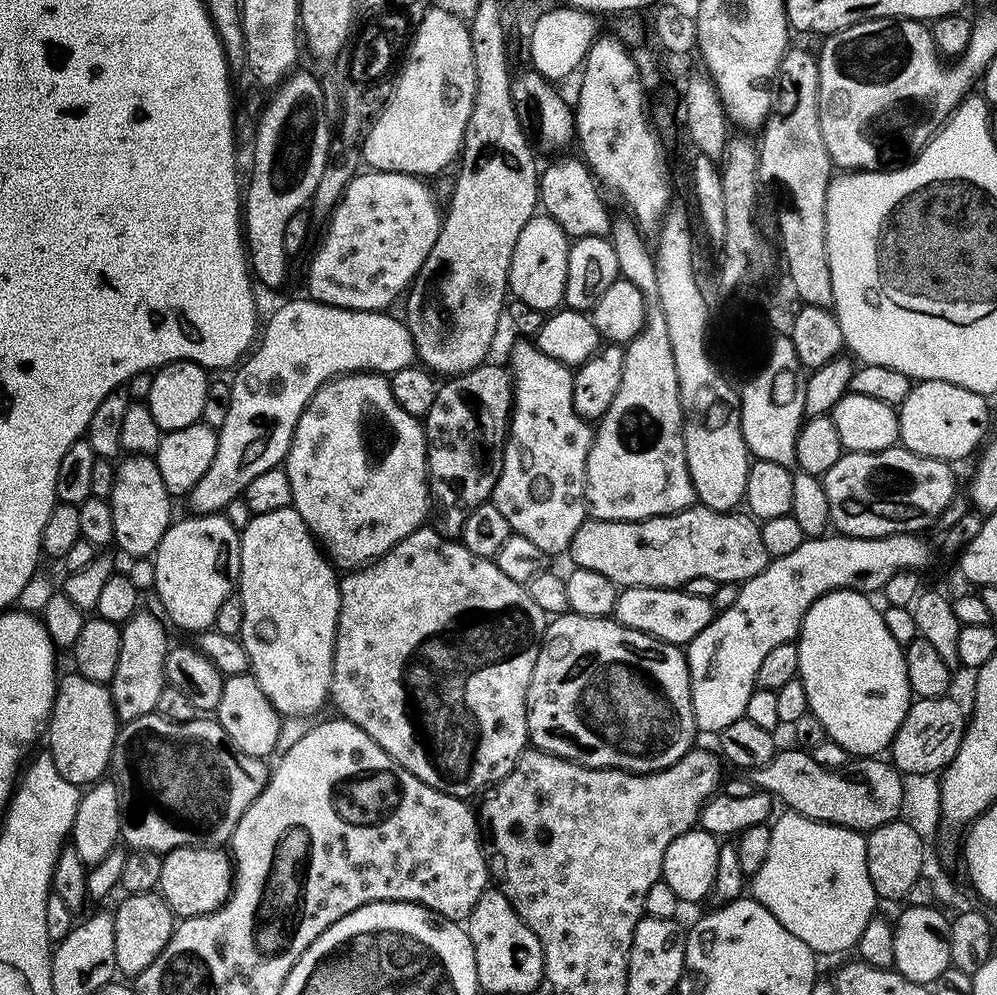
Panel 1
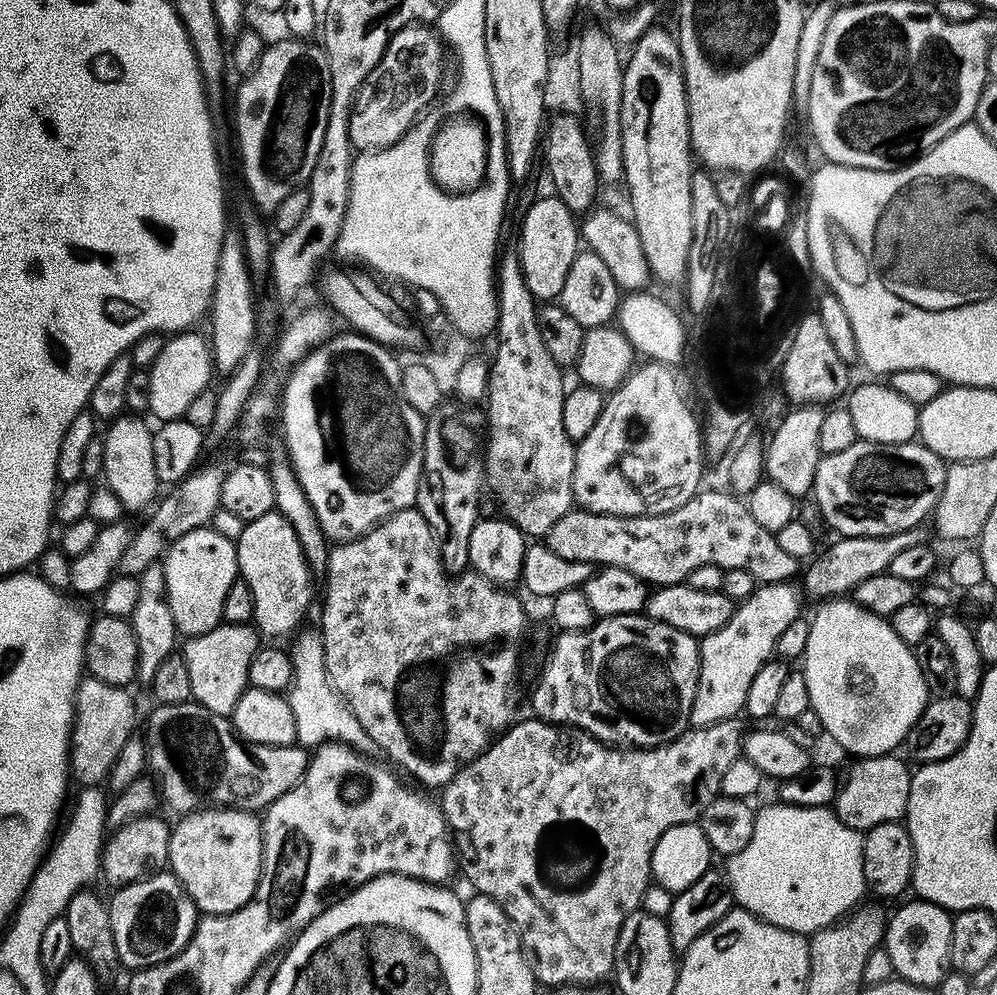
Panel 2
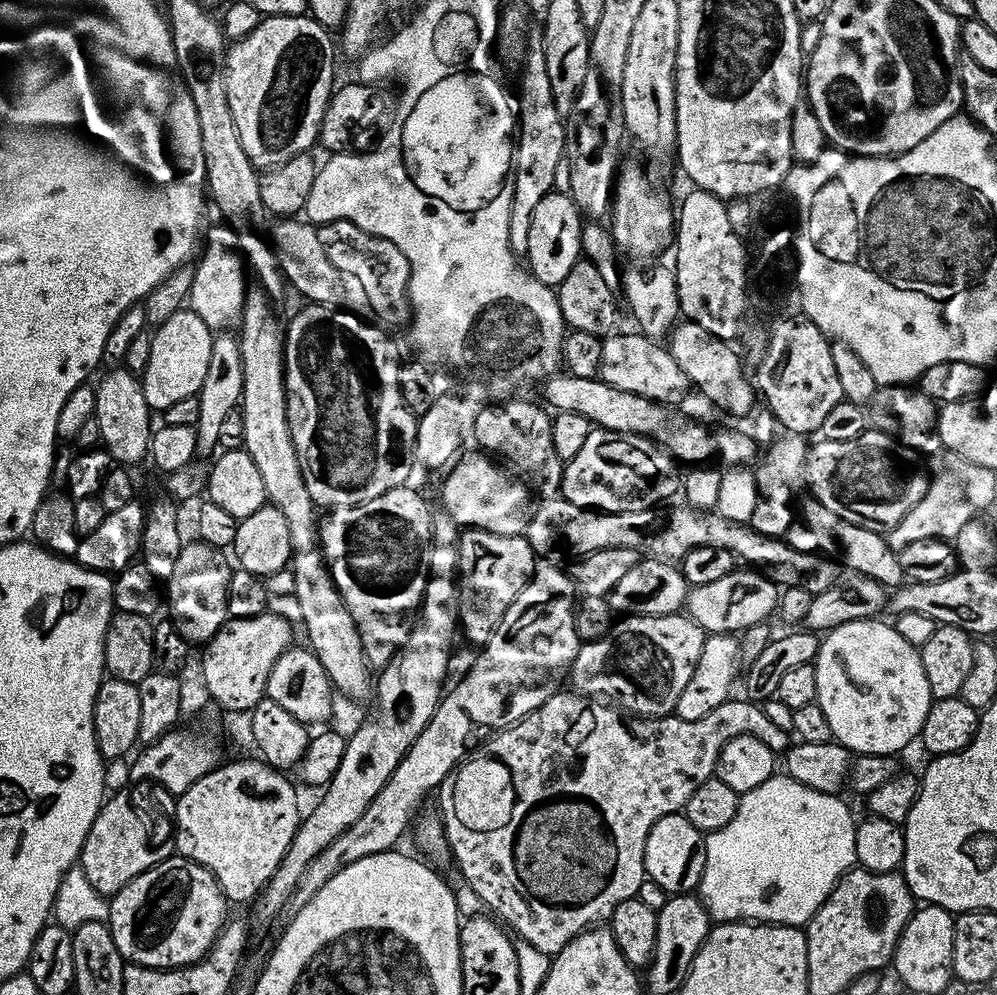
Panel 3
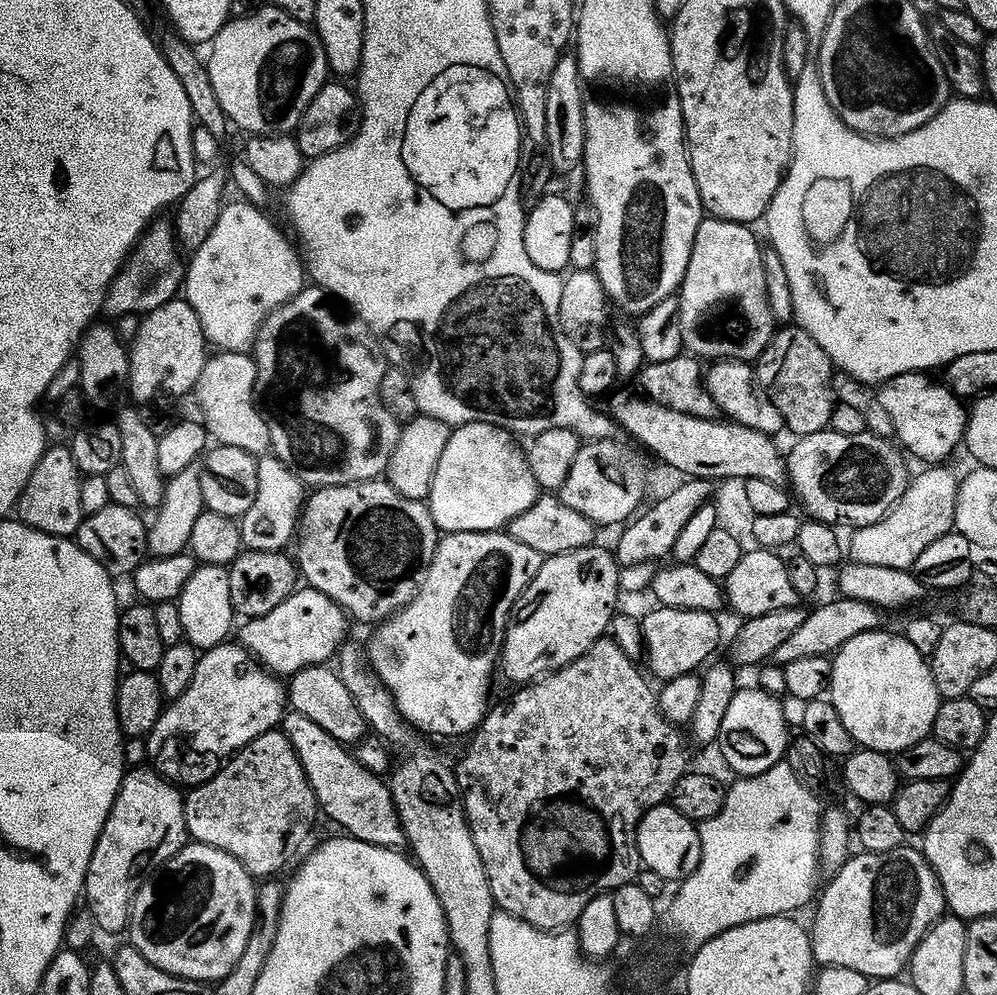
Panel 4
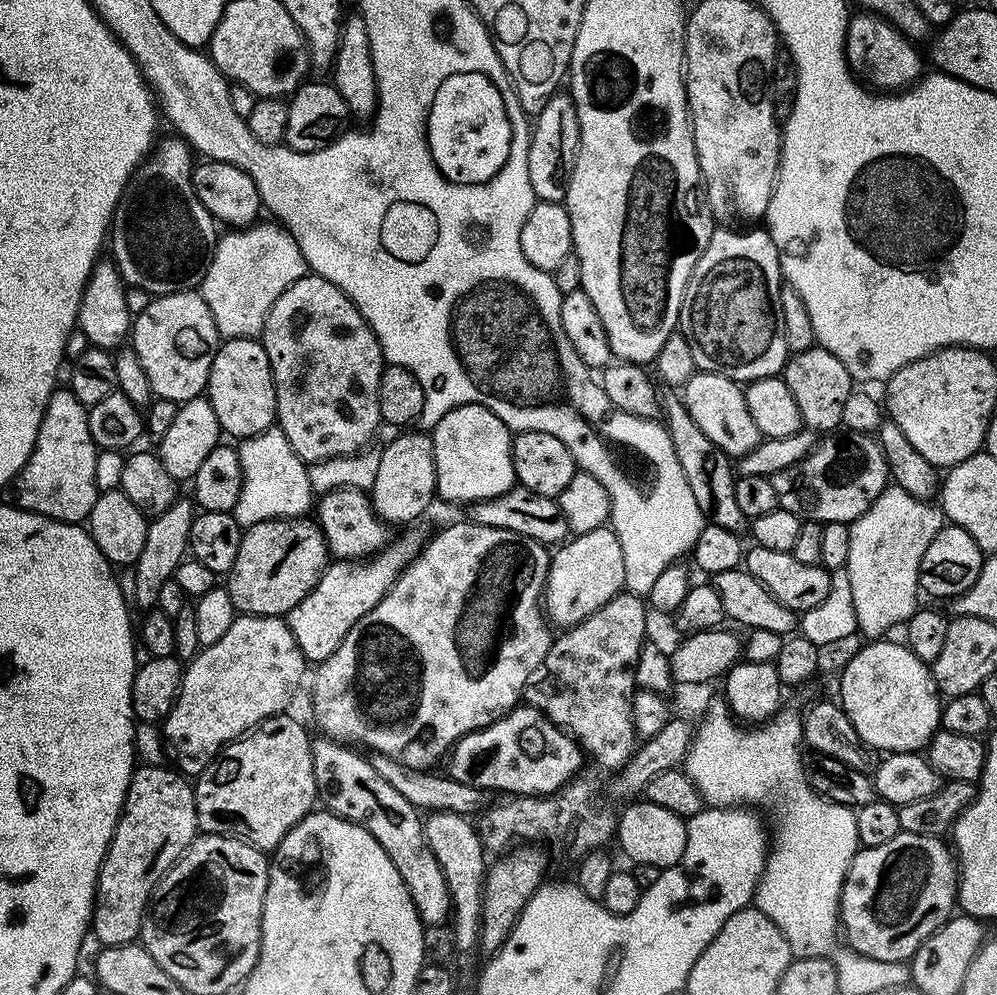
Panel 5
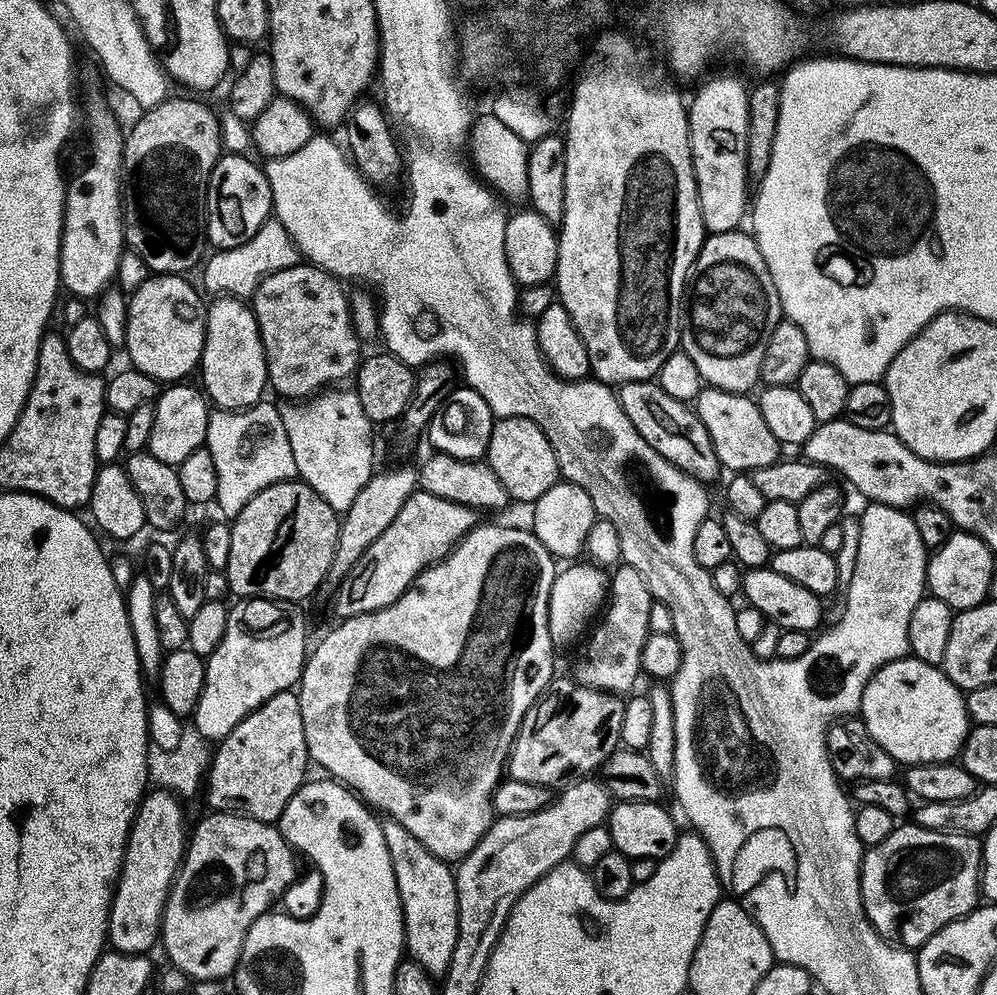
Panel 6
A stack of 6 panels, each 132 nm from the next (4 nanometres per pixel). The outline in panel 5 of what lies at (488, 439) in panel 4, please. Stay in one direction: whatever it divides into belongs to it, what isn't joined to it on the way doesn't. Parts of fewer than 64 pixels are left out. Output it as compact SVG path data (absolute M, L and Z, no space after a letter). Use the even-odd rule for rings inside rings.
M458 404L431 429L436 459L436 490L448 500L479 502L501 496L517 487L512 461L513 433L486 406Z

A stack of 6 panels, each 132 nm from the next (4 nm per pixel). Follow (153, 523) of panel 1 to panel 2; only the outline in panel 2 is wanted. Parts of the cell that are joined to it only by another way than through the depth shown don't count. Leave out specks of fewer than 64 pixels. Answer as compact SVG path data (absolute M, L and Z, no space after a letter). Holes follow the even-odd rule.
M125 414L116 417L103 429L104 438L104 470L103 483L114 494L118 494L118 502L129 512L140 512L144 507L157 499L156 491L162 488L158 474L154 474L154 442L153 429L148 428L146 421L139 415Z

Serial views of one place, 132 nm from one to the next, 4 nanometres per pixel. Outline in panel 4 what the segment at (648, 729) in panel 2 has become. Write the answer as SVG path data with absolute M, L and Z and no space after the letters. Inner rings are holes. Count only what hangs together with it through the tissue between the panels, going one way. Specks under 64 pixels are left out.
M659 606L653 609L653 612L646 613L640 620L640 631L644 635L643 655L648 656L649 670L657 676L657 681L660 682L673 680L687 672L696 672L716 648L717 617L711 612L702 610Z

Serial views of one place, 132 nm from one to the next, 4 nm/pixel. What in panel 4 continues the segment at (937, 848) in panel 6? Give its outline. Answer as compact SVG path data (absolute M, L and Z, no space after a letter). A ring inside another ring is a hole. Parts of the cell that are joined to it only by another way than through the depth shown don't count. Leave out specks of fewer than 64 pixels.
M901 846L890 850L886 854L874 854L873 852L865 852L863 850L849 855L848 859L831 873L832 881L823 888L819 893L818 899L815 901L816 913L812 916L812 924L810 923L810 939L812 941L812 959L817 965L823 966L850 966L850 970L858 970L858 974L869 978L896 978L907 969L908 962L912 958L912 951L918 946L921 938L928 933L928 929L945 915L946 905L944 902L944 891L940 889L938 878L934 874L932 867L928 865L923 851L919 847L908 848L909 846Z

